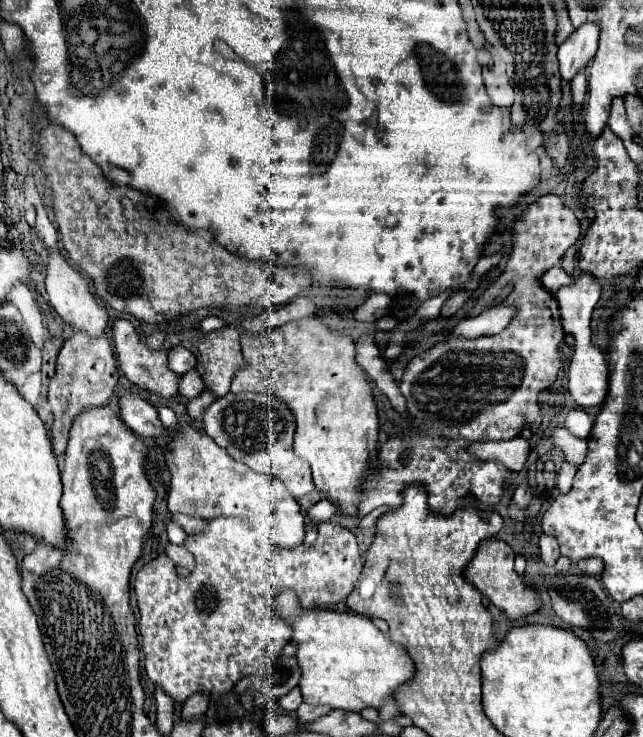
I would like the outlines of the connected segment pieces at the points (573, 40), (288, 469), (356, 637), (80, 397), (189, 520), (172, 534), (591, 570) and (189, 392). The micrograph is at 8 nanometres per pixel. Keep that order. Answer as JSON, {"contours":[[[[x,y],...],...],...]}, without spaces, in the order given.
{"contours":[[[[585,23],[573,31],[559,47],[559,71],[563,81],[571,81],[581,69],[589,65],[597,51],[599,29],[595,23]]],[[[227,393],[203,411],[203,431],[249,469],[279,477],[295,499],[315,490],[308,462],[293,453],[295,417],[277,395]]],[[[283,591],[277,597],[277,613],[293,629],[291,643],[297,645],[297,657],[303,669],[299,689],[305,703],[357,713],[365,707],[381,709],[381,703],[391,699],[401,685],[415,677],[415,665],[405,653],[405,647],[393,643],[363,615],[331,609],[301,609],[293,591]]],[[[75,333],[59,351],[57,373],[49,385],[49,405],[55,415],[55,421],[51,427],[51,445],[55,451],[55,457],[59,459],[59,469],[63,469],[61,455],[65,453],[73,419],[85,409],[105,405],[109,397],[115,393],[117,381],[119,381],[117,361],[113,357],[111,341],[107,339],[107,335],[101,335],[99,339],[89,339],[85,333]]],[[[175,515],[175,521],[177,521],[189,535],[195,535],[195,533],[199,533],[201,529],[205,529],[205,521],[203,521],[203,519],[195,519],[195,517],[189,517],[189,515]]],[[[167,515],[165,517],[165,527],[167,527],[167,537],[171,543],[183,543],[187,533],[173,521],[173,515]]],[[[589,557],[589,559],[579,559],[579,563],[577,563],[577,567],[583,571],[583,573],[587,573],[587,575],[601,575],[601,571],[603,571],[603,561],[599,559],[599,557]]],[[[191,369],[191,371],[187,371],[185,375],[179,377],[179,395],[183,395],[185,399],[199,397],[203,387],[205,387],[203,379],[201,379],[201,375],[195,369]]]]}

